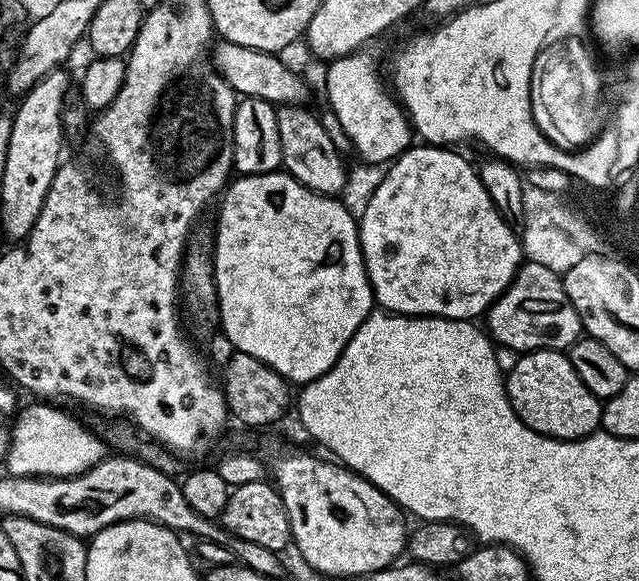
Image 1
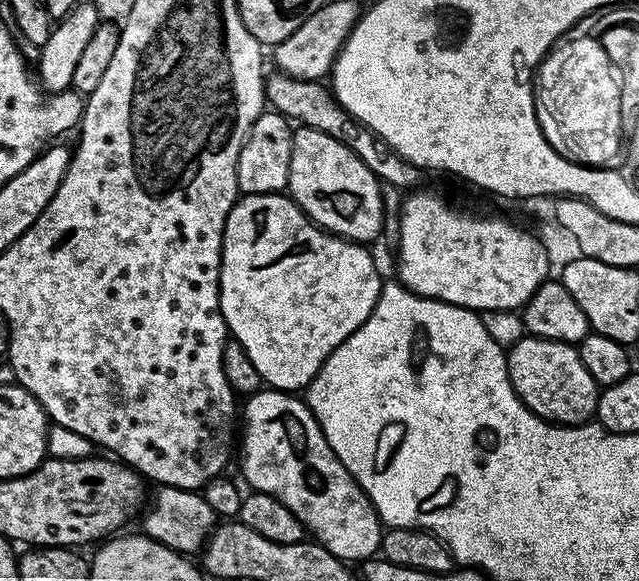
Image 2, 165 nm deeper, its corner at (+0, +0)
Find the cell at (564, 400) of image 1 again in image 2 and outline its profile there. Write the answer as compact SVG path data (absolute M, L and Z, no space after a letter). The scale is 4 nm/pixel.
M528 334L507 349L506 355L510 382L535 416L561 426L587 424L595 417L598 386L590 378L590 370L582 366L580 353L573 345Z

